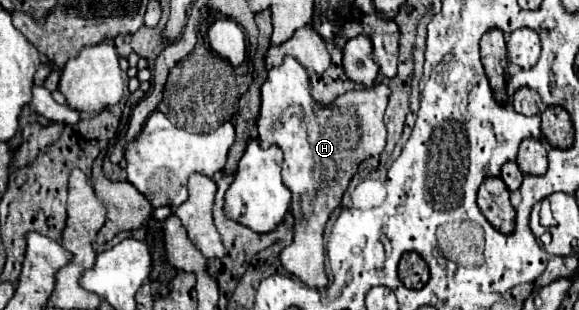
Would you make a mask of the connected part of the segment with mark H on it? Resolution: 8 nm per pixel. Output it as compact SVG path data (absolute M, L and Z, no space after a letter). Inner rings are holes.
M286 56L286 60L278 66L268 70L268 78L262 84L262 104L260 104L260 116L258 116L258 140L262 148L268 148L272 144L280 146L284 152L282 162L282 180L284 186L292 192L292 204L290 212L294 216L294 240L290 246L286 246L280 252L282 266L300 278L304 284L312 288L324 288L328 284L326 270L324 270L324 226L334 212L334 208L340 204L342 194L346 192L352 176L356 174L362 160L380 156L380 152L386 146L386 126L382 122L390 88L384 84L374 84L364 90L352 90L340 98L334 100L332 106L318 106L310 96L310 80L302 64L294 60L292 56Z

